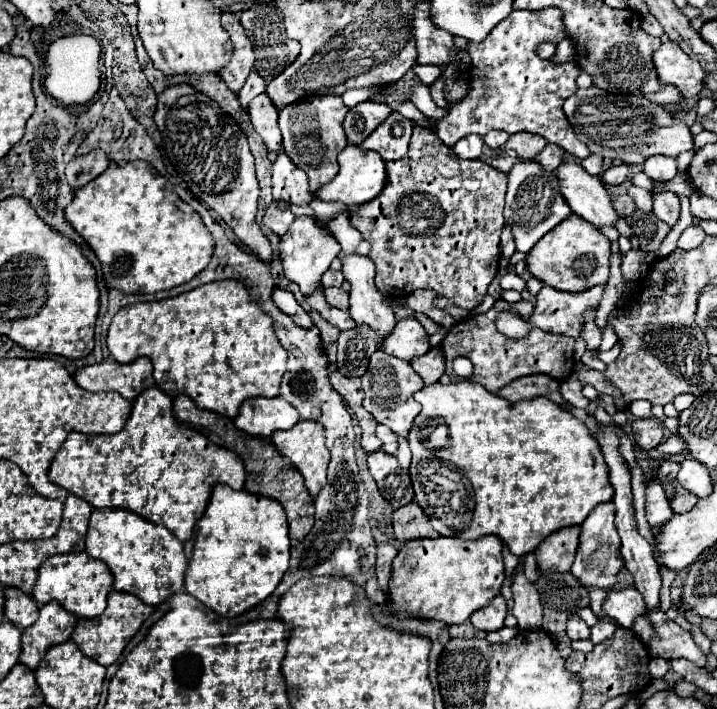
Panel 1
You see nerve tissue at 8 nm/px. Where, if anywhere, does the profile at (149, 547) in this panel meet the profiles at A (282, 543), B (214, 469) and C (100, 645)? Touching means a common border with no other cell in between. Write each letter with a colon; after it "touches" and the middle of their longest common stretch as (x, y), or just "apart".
A: touches (184, 575)
B: touches (144, 518)
C: touches (134, 595)

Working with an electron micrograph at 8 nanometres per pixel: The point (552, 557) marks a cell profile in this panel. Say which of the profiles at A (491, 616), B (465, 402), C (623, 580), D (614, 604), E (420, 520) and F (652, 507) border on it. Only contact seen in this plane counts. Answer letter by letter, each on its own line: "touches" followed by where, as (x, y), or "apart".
A: apart
B: touches (555, 532)
C: apart
D: apart
E: apart
F: apart

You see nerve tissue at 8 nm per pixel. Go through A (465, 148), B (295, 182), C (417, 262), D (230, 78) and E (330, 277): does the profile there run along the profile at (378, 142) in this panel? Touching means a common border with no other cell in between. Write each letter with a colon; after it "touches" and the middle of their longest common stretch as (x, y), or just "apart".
A: apart
B: apart
C: touches (407, 148)
D: apart
E: apart

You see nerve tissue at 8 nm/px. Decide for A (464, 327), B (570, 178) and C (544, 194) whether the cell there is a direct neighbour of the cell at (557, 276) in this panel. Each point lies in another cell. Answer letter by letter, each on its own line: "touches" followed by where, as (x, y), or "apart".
A: apart
B: touches (586, 220)
C: touches (550, 231)

